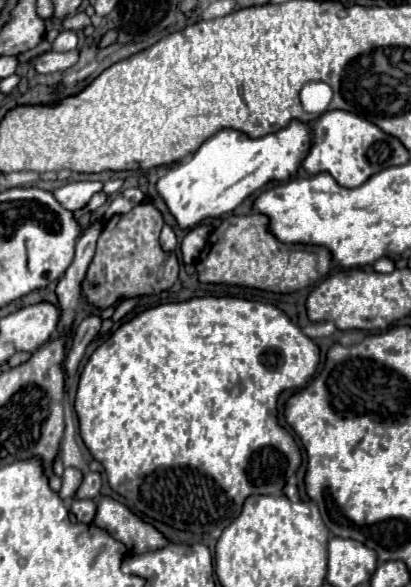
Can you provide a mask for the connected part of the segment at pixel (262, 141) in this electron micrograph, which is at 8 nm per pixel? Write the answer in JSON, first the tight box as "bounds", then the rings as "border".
{"bounds":[156,120,310,230],"border":[[[292,120],[286,128],[262,138],[250,138],[240,130],[226,128],[208,138],[194,154],[168,168],[156,188],[180,228],[190,230],[208,218],[232,212],[242,200],[266,184],[296,176],[296,170],[306,158],[306,148],[310,148],[310,126],[302,120]]]}

